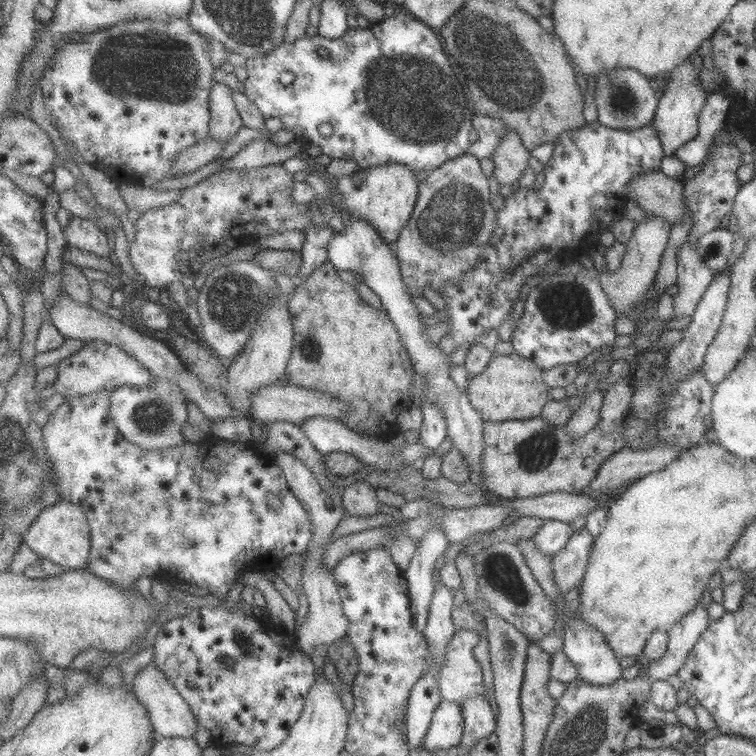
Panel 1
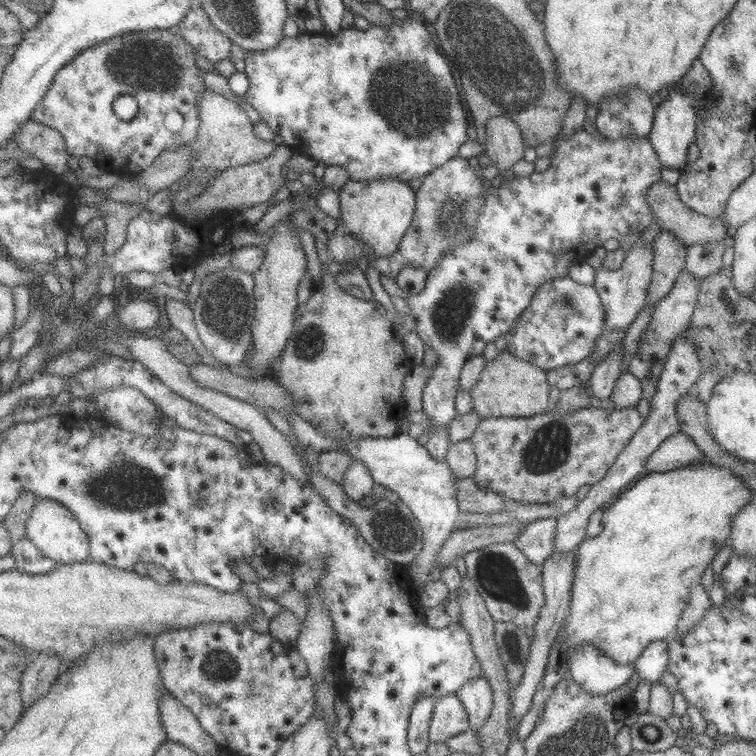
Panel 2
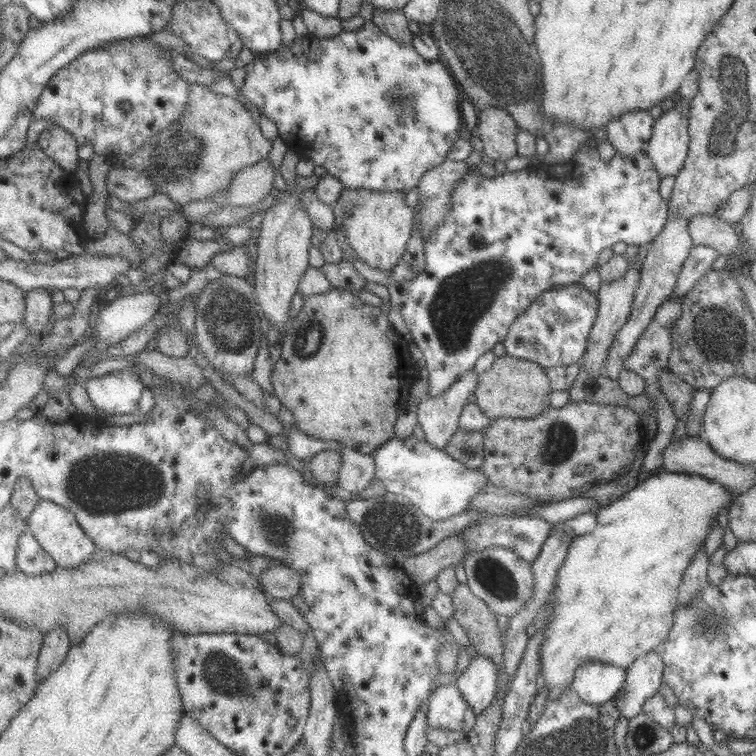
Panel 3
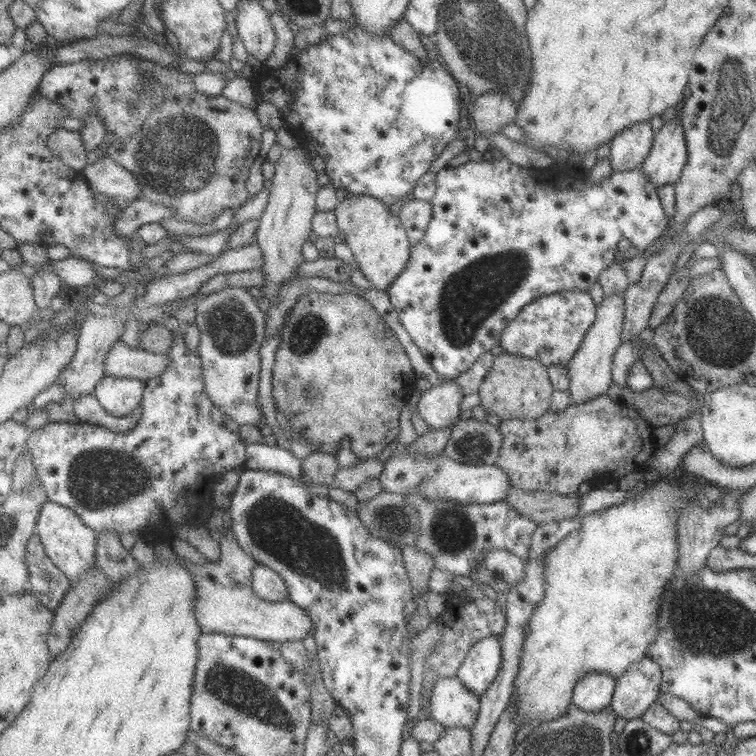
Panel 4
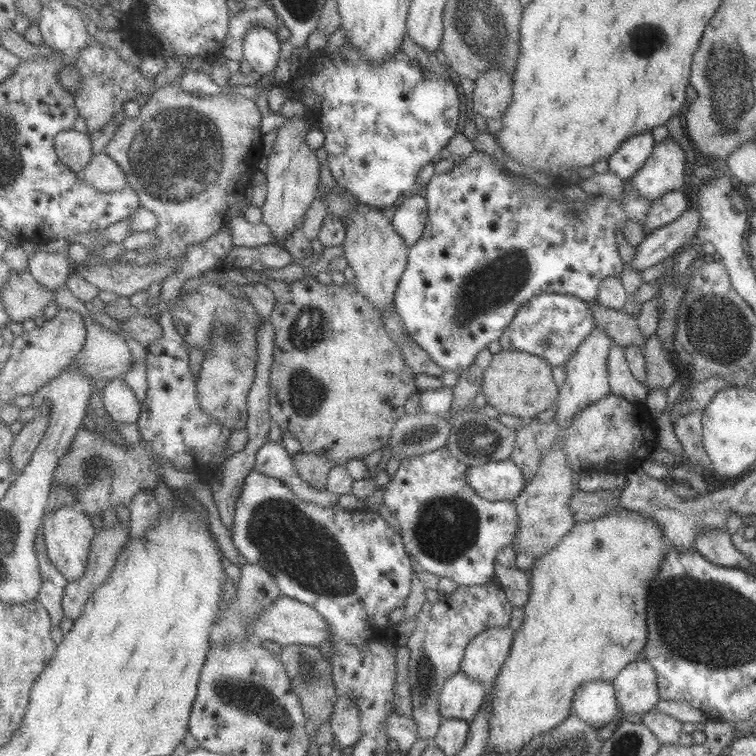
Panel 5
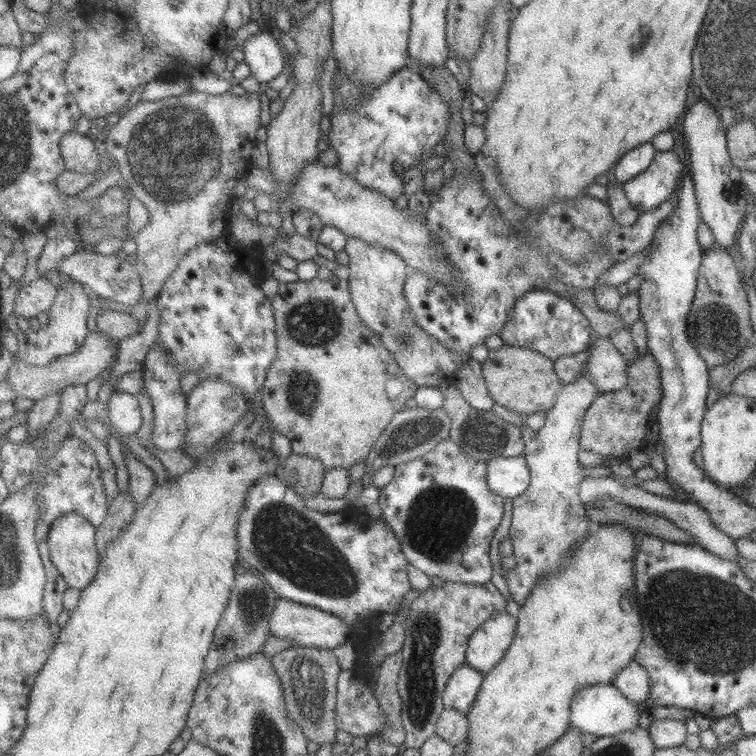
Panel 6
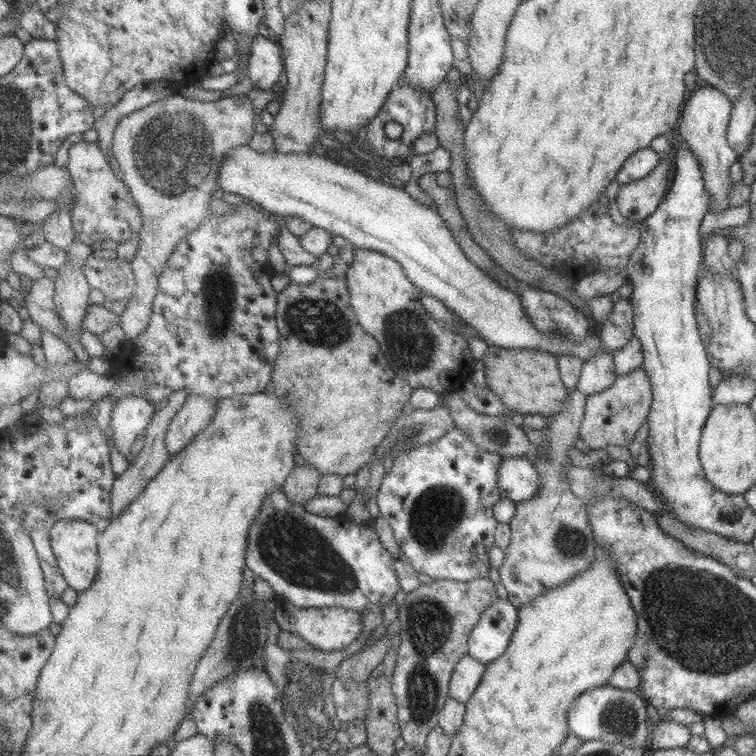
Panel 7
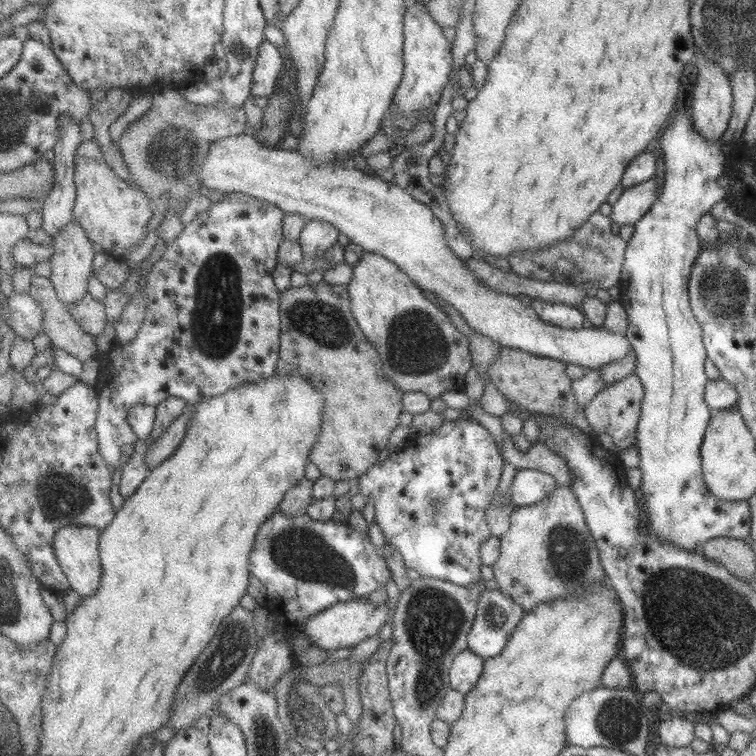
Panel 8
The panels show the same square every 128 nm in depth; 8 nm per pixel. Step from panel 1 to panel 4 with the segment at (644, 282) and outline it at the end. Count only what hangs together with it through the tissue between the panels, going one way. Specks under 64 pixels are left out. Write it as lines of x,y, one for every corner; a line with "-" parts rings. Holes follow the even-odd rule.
624,295
603,296
597,305
597,314
594,324
587,332
581,348
577,351
575,358
568,365
569,376
571,376
571,387
573,404
583,404
594,398
607,394
610,390
612,377
610,374
613,353
621,344
622,326
625,322
625,300

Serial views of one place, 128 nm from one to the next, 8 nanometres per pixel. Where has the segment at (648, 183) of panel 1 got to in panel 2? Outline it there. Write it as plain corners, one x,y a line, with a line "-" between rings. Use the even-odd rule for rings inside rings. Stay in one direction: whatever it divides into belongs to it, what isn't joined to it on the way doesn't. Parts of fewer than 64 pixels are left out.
661,179
647,190
646,204
653,209
656,224
662,230
668,230
674,234
677,239
681,239
685,246
707,241
728,241
730,231
720,218
707,218
692,211
684,202
679,200
674,185
667,184

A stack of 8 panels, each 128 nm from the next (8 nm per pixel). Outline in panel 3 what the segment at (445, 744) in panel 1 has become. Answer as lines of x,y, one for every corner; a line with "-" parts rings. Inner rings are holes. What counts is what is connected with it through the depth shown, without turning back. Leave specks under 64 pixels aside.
453,679
437,687
427,703
430,705
428,723
433,728
449,728
469,734
476,725
478,713
471,708

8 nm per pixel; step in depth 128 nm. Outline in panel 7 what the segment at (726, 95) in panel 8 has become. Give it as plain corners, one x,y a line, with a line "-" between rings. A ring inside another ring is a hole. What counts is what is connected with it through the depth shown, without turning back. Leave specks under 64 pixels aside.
698,82
681,112
679,136
681,136
686,149
699,163
703,188
708,196
708,212
724,212
730,208
729,197
727,197
732,190
729,167
738,160
735,151
726,141
726,128
731,109
732,104
722,92
715,90
710,84

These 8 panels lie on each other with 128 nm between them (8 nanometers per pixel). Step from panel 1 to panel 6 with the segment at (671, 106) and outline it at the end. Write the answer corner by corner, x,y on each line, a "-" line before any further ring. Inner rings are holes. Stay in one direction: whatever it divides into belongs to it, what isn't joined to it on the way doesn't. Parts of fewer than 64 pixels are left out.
673,149
655,151
654,160
650,167
641,175
637,175
633,179
622,183
622,190
630,206
640,215
642,212
653,210
664,200
672,198
684,172
685,165
681,164
679,156

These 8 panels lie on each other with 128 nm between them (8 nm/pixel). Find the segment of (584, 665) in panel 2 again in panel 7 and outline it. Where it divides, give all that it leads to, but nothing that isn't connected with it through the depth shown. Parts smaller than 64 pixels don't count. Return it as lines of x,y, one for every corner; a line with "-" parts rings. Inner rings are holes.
610,684
592,688
579,695
570,708
570,729
584,742
588,740
623,743
630,747
645,747
647,728
645,728
645,702
635,691
612,687

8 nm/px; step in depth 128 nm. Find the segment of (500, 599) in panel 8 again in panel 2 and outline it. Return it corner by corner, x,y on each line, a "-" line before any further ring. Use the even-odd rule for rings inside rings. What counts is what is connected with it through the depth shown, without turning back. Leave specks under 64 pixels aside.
482,674
466,684
457,692
462,703
466,705
471,721
471,730
476,733
491,718
494,710
494,689
490,680

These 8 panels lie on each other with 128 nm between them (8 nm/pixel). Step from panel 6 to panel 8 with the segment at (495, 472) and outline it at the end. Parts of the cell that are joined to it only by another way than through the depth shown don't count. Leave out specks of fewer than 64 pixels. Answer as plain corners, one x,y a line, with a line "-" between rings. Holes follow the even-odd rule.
518,469
509,487
509,495
513,506
531,506
551,498
552,492
558,486
556,478
551,476
551,473

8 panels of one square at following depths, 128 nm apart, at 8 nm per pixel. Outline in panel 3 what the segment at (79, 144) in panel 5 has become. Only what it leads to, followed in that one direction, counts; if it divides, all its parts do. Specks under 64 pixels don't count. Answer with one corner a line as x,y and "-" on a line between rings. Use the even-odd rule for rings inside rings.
49,125
38,136
38,145
50,156
57,164
60,164
67,172
77,172
80,162
80,146
77,139
59,125

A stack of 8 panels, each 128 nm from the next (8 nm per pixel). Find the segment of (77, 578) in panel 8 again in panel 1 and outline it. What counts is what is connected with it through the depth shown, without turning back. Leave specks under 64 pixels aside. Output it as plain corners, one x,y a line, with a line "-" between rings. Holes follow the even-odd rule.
61,500
47,507
33,522
24,539
42,558
47,558
65,569
86,568
92,553
92,530
83,508
77,504

